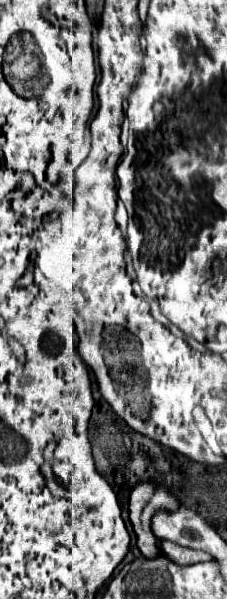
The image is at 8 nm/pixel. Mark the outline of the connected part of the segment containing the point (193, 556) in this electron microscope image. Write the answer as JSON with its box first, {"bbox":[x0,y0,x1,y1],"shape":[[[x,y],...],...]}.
{"bbox":[161,540,211,564],"shape":[[[167,540],[161,542],[161,548],[163,548],[163,554],[167,554],[169,560],[177,562],[177,564],[197,564],[197,562],[207,562],[211,560],[211,556],[207,556],[205,552],[199,552],[199,550],[189,550],[189,548],[183,548],[179,544],[171,544]]]}

